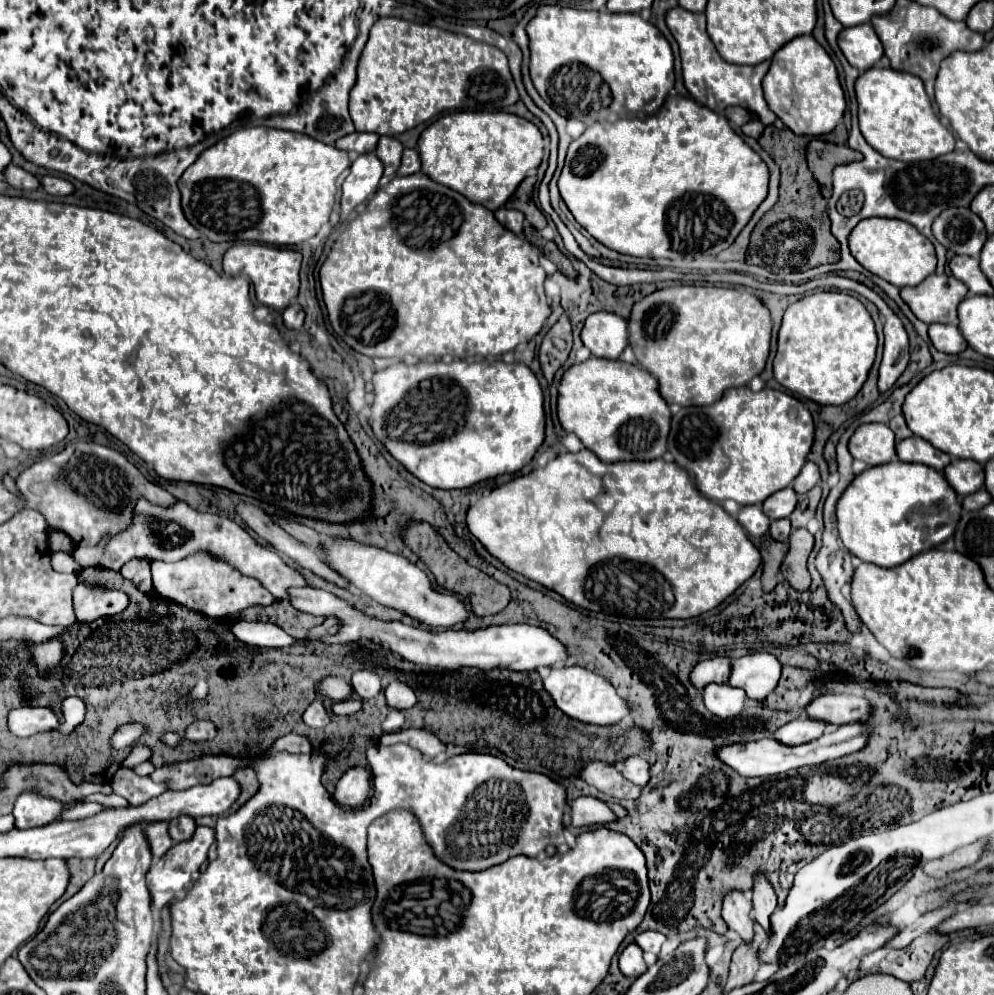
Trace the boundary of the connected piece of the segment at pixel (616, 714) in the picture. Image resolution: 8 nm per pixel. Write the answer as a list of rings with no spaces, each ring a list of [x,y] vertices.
[[[583,666],[553,668],[543,678],[543,686],[547,686],[547,692],[555,700],[557,708],[563,710],[567,716],[579,720],[579,722],[607,726],[607,724],[617,724],[631,714],[627,700],[617,694],[617,690],[609,684],[609,680],[605,680],[603,676],[599,676],[593,670],[587,670]]]

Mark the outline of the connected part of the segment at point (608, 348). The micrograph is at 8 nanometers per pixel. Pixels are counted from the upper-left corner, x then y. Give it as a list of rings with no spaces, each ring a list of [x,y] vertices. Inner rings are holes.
[[[595,312],[585,320],[581,340],[593,356],[617,360],[627,346],[627,322],[611,312]]]

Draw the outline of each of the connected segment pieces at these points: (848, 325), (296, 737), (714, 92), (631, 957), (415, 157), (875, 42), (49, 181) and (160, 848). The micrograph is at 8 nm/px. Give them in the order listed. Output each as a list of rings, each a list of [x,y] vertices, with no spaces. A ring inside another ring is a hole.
[[[813,292],[793,302],[783,316],[777,340],[777,356],[773,360],[775,380],[787,390],[809,398],[817,404],[845,404],[849,402],[867,380],[869,368],[875,362],[877,334],[867,308],[851,294],[845,292]]]
[[[287,734],[287,736],[279,738],[263,756],[269,756],[271,752],[277,752],[277,750],[289,750],[293,754],[311,752],[311,742],[305,736],[301,736],[301,734]]]
[[[675,6],[665,14],[665,22],[667,22],[667,28],[671,30],[673,38],[679,44],[685,88],[697,102],[701,102],[707,108],[713,108],[713,112],[717,112],[717,114],[725,112],[725,108],[729,108],[729,106],[741,106],[741,108],[757,114],[765,126],[773,124],[775,114],[767,108],[767,104],[763,100],[763,90],[761,90],[761,80],[769,70],[767,60],[761,64],[755,64],[755,66],[739,66],[739,64],[725,62],[705,32],[705,14],[703,12],[689,12],[681,6]]]
[[[629,944],[621,952],[619,968],[621,968],[623,976],[627,976],[627,978],[637,978],[637,976],[641,976],[647,970],[647,966],[643,962],[643,952],[641,952],[641,948],[637,944]]]
[[[403,150],[403,158],[401,158],[401,166],[397,170],[397,176],[407,176],[407,174],[415,174],[421,170],[421,160],[419,160],[419,152],[417,150]]]
[[[867,22],[859,26],[843,28],[837,36],[837,44],[841,52],[845,54],[847,62],[859,72],[869,70],[883,56],[881,40],[877,38],[873,26]]]
[[[45,176],[41,180],[43,188],[49,192],[49,194],[55,194],[55,196],[67,196],[67,194],[73,194],[73,184],[65,178],[59,178],[59,176]]]
[[[155,822],[155,824],[147,824],[145,826],[145,836],[149,840],[151,846],[151,854],[153,854],[153,862],[157,862],[171,846],[171,840],[167,836],[167,822]]]

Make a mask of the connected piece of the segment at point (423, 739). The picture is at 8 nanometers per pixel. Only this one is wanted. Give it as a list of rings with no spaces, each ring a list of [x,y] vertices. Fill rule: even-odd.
[[[402,728],[395,732],[381,735],[381,745],[390,746],[399,742],[409,744],[411,748],[423,752],[423,756],[437,756],[439,752],[445,750],[445,744],[439,738],[435,738],[429,729],[425,728]]]

